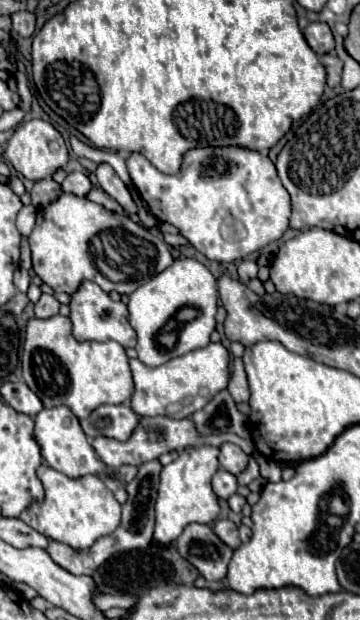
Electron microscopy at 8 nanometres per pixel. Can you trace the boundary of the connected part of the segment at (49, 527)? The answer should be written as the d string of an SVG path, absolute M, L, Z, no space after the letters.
M46 462L38 466L36 474L44 484L44 500L32 502L20 514L20 520L38 530L40 534L64 542L76 550L86 550L100 536L114 532L116 526L120 524L120 504L100 476L86 474L80 478L70 478L46 466Z

